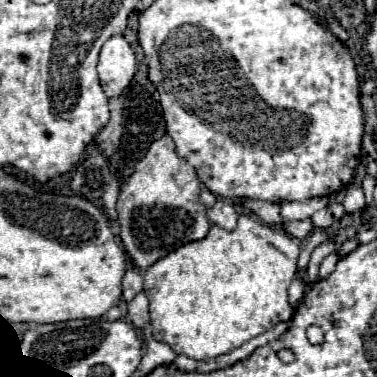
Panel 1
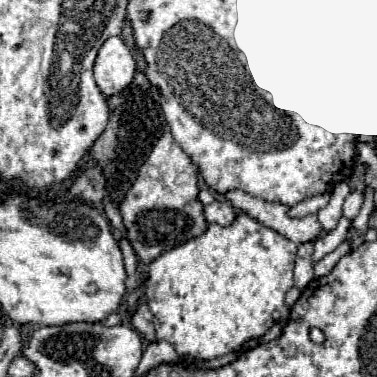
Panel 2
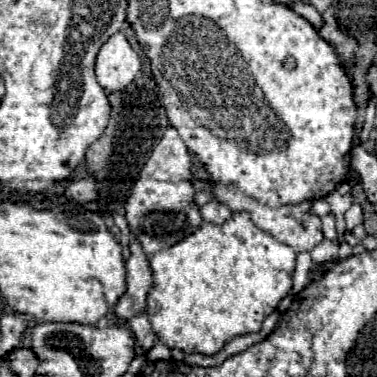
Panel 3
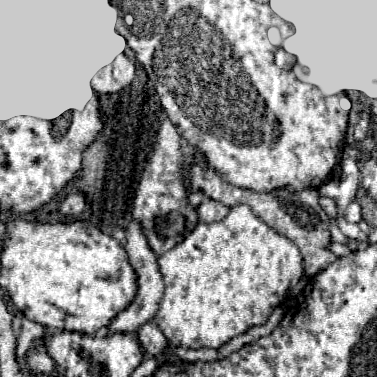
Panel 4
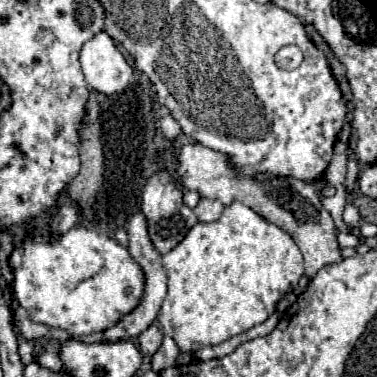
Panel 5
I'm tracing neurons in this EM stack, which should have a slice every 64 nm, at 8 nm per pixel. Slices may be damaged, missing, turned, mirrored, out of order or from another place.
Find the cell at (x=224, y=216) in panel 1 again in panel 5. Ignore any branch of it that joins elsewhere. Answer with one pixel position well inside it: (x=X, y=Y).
(x=208, y=210)

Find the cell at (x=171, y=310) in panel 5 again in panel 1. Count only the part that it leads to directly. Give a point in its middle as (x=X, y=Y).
(x=207, y=299)

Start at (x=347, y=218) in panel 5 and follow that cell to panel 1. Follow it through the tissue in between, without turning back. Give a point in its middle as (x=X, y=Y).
(x=355, y=200)

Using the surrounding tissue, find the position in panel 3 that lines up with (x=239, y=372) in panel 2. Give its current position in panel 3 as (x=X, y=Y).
(x=231, y=374)

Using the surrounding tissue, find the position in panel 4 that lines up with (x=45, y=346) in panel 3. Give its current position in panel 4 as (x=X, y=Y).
(x=52, y=352)

